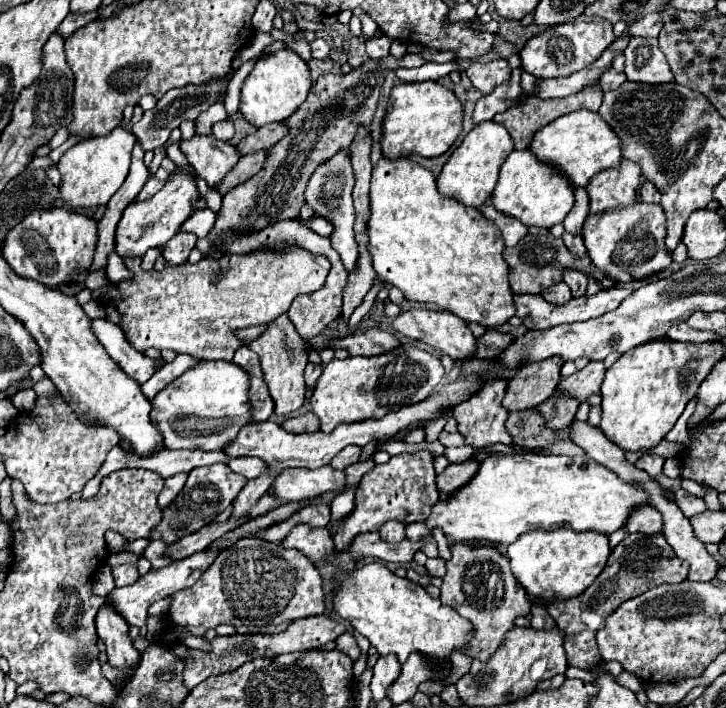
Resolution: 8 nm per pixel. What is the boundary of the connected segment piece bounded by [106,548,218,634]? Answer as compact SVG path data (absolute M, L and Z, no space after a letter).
M214 548L214 550L206 550L206 552L196 552L196 554L192 554L192 556L184 558L184 560L176 560L166 568L150 570L146 576L138 578L136 584L124 586L124 588L114 588L112 592L108 592L106 604L112 606L120 616L124 616L124 620L128 624L138 626L142 630L142 634L146 634L146 614L148 614L150 604L156 602L156 600L162 600L162 598L166 598L166 596L170 596L170 594L174 594L174 592L178 592L182 588L192 586L200 578L200 574L214 562L216 556L218 556L218 552Z

